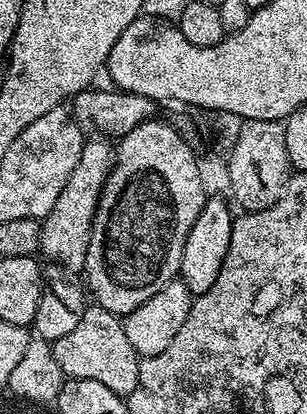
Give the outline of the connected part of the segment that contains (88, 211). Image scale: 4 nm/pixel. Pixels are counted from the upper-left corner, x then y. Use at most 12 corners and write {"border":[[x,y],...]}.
{"border":[[85,140],[62,195],[40,221],[40,250],[79,274],[114,160]]}

